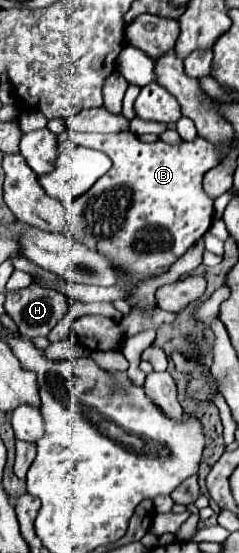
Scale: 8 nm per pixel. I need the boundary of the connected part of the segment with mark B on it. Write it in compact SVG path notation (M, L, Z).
M131 131L109 135L71 133L71 139L77 145L103 151L113 161L113 167L85 195L67 205L67 229L63 235L73 237L89 249L99 249L99 253L111 257L125 271L125 279L119 283L119 287L127 287L141 279L165 273L169 265L175 263L191 245L195 245L211 227L213 199L207 197L201 181L209 169L219 165L221 153L217 153L215 145L205 141L205 137L197 135L193 141L183 141L177 145L165 143L161 139L155 143L143 143Z

